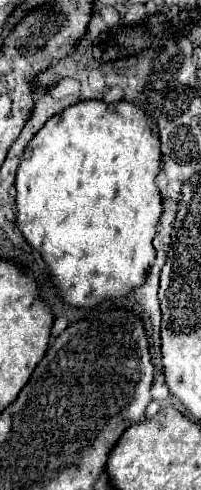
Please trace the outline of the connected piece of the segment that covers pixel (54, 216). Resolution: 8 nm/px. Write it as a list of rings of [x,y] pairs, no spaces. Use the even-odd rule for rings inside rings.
[[[88,99],[78,101],[76,105],[66,107],[60,115],[50,117],[46,125],[32,137],[32,141],[26,145],[18,173],[16,173],[16,205],[18,205],[18,217],[16,223],[26,237],[26,241],[44,257],[44,261],[50,267],[50,275],[60,289],[60,295],[74,307],[94,307],[104,299],[114,299],[120,295],[130,293],[134,287],[142,285],[146,279],[148,267],[154,263],[154,247],[152,239],[156,235],[156,223],[162,215],[162,199],[160,189],[156,185],[156,175],[160,173],[160,141],[158,141],[158,127],[154,125],[154,119],[144,111],[138,109],[138,105],[130,101],[116,101],[106,103],[102,99]]]

